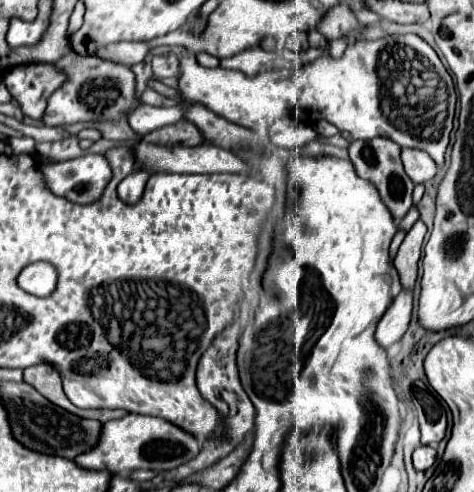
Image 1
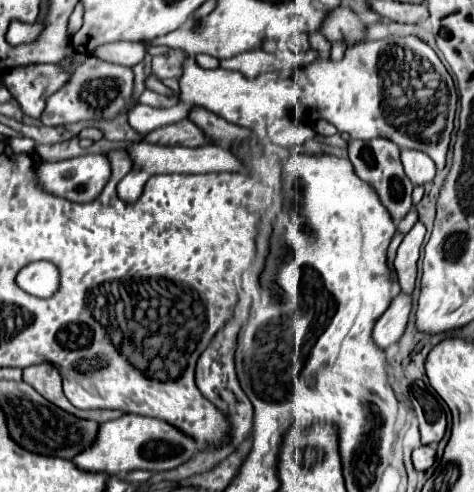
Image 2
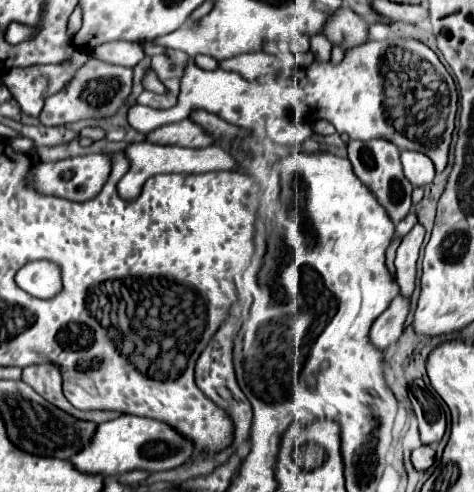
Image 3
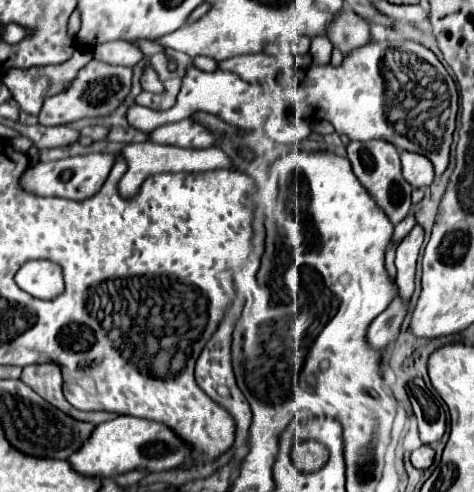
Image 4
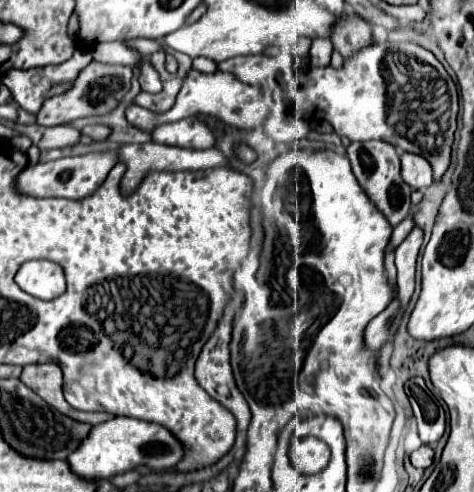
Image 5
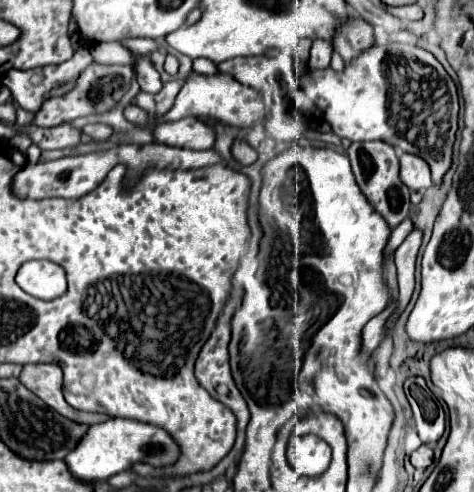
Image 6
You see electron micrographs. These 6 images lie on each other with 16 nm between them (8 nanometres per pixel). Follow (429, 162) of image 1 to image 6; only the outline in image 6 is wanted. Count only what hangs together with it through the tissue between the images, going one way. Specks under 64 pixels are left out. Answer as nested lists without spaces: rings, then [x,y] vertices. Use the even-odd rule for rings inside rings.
[[[404,152],[404,154],[398,154],[398,156],[400,156],[400,176],[402,176],[404,184],[408,184],[408,188],[412,192],[426,190],[432,184],[428,162],[422,160],[416,154]]]

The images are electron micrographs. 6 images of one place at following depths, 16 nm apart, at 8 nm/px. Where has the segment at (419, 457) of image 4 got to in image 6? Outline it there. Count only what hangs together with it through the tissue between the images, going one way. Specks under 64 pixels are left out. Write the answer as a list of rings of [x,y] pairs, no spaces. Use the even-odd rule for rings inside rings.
[[[422,444],[418,450],[414,450],[410,454],[410,462],[412,462],[414,468],[428,468],[432,464],[432,456],[434,456],[432,448],[426,446],[426,444]]]

